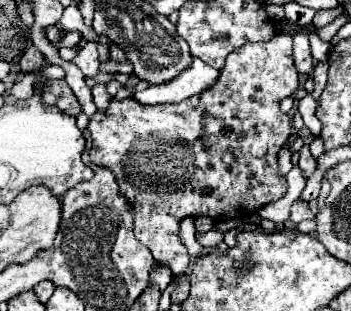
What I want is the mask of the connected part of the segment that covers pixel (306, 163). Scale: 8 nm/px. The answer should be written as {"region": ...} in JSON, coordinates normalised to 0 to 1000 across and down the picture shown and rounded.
{"region":[[[863,466],[858,486],[852,486],[852,537],[858,537],[858,550],[869,556],[869,569],[880,569],[880,563],[897,550],[897,537],[903,537],[897,511],[892,511],[886,492],[880,492],[880,466]]]}

